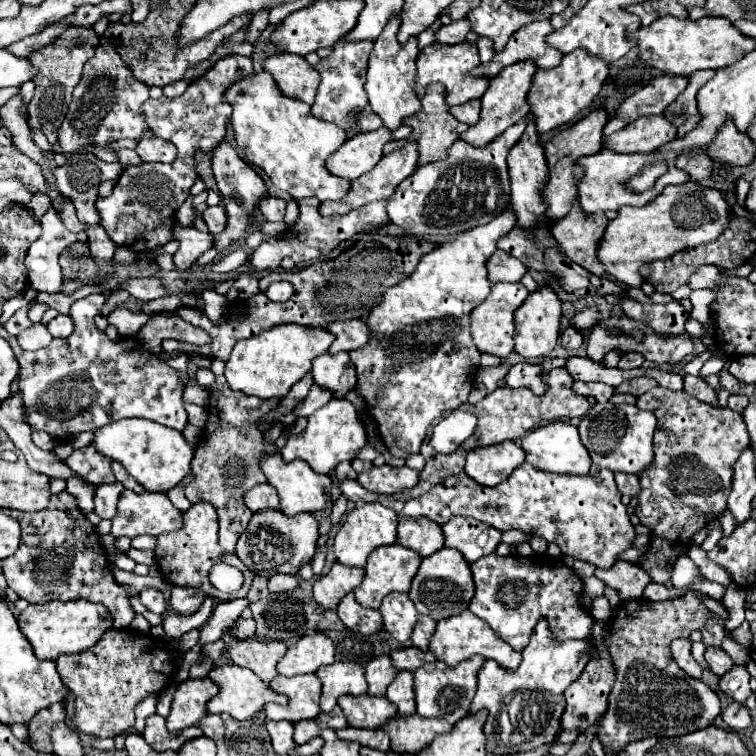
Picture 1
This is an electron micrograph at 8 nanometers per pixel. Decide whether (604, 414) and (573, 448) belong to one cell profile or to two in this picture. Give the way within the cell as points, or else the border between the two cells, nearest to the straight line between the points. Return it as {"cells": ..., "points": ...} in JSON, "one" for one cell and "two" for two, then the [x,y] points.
{"cells":"two","points":[[578,427],[581,441],[583,442],[585,449],[587,449],[592,459],[590,474]]}

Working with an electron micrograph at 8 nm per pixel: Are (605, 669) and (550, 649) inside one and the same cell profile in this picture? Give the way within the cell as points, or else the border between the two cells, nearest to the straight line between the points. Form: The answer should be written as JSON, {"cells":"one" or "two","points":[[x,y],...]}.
{"cells":"two","points":[[561,730],[561,717],[566,705],[565,691],[579,679],[587,666],[588,660]]}

